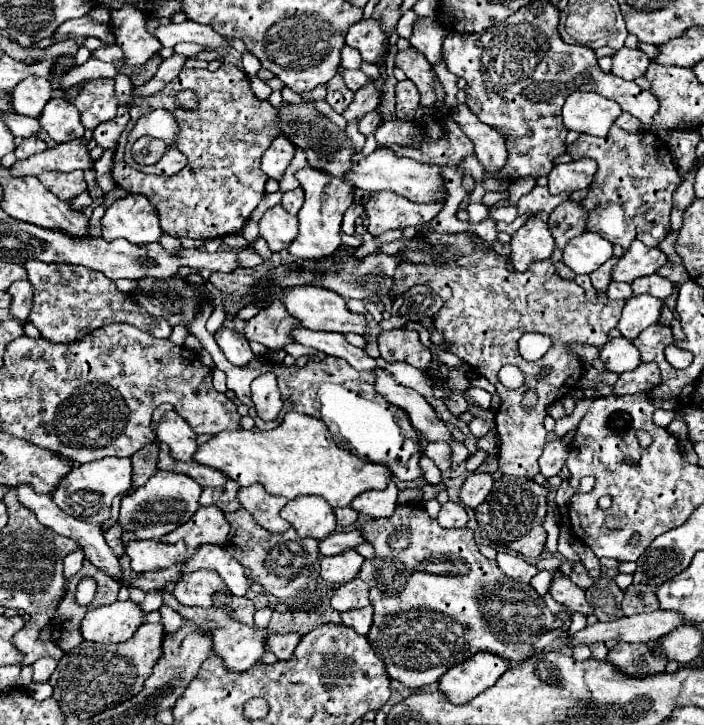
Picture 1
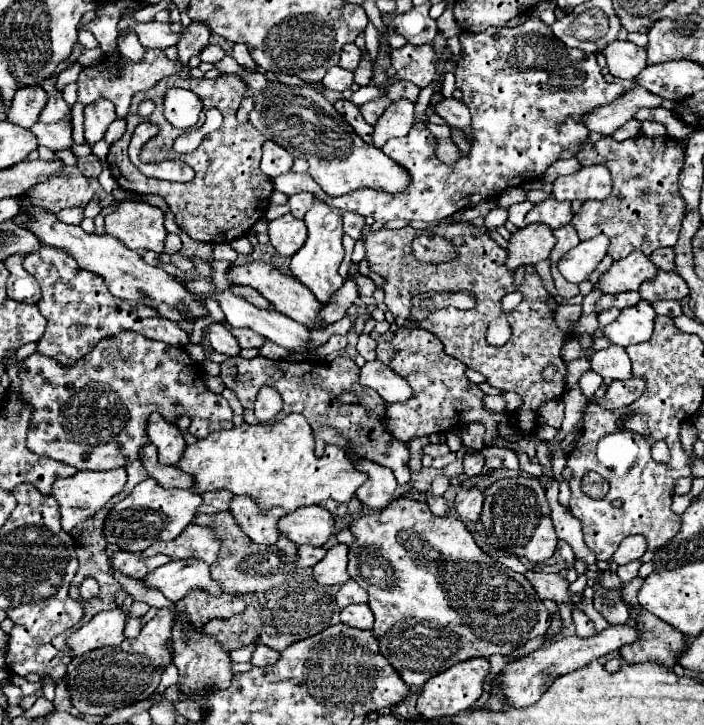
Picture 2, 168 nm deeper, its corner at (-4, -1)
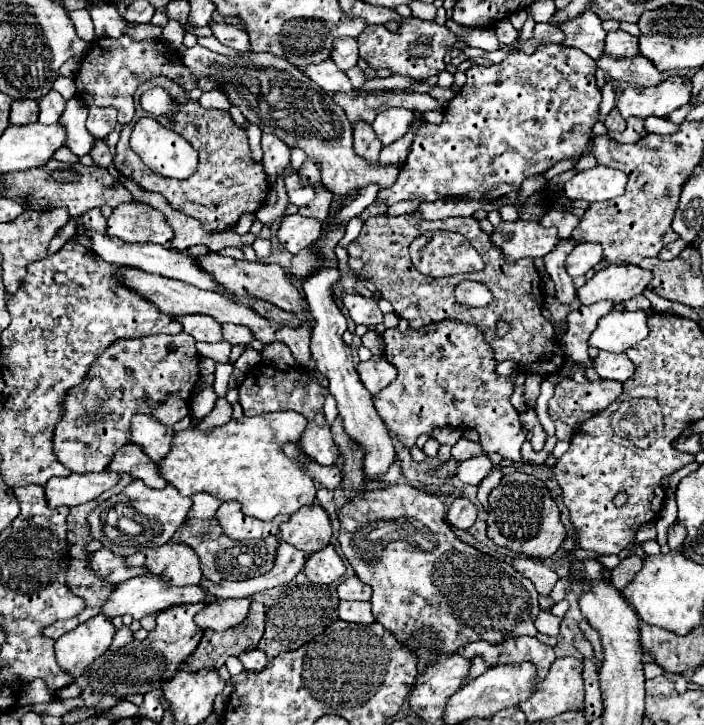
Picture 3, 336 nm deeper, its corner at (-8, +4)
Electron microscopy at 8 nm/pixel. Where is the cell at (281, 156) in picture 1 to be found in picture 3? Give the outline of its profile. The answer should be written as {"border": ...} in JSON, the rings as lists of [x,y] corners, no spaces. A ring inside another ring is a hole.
{"border":[[[262,134],[262,166],[268,176],[278,176],[284,172],[284,168],[290,162],[290,148],[272,134]]]}

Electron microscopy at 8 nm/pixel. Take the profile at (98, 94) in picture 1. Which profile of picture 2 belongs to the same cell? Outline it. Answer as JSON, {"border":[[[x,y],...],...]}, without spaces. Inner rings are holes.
{"border":[[[98,99],[92,105],[84,107],[84,137],[88,143],[96,143],[104,137],[108,125],[116,119],[112,101]]]}

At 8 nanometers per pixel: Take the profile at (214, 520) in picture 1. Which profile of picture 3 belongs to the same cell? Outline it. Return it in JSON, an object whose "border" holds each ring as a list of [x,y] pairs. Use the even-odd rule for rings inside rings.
{"border":[[[164,544],[146,548],[126,558],[128,566],[144,566],[168,586],[188,586],[202,580],[200,560],[196,552],[184,544]]]}

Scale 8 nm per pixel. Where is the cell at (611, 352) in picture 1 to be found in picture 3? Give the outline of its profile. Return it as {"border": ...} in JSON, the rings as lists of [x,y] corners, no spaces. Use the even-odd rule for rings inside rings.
{"border":[[[600,352],[600,354],[594,358],[592,368],[596,370],[596,374],[598,374],[602,380],[626,382],[626,380],[634,374],[634,364],[628,360],[626,354]]]}

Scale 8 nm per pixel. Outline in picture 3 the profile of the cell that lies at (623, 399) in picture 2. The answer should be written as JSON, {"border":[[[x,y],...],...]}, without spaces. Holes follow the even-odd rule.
{"border":[[[562,378],[556,384],[556,392],[548,402],[548,414],[552,422],[560,420],[570,428],[580,428],[584,420],[600,410],[606,410],[622,394],[622,384],[614,380],[596,380],[578,384]]]}

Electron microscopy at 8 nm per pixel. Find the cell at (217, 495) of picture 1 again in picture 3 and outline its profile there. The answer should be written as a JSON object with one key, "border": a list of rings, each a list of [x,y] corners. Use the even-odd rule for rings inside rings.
{"border":[[[194,494],[192,496],[192,508],[188,512],[188,518],[200,518],[200,520],[208,520],[216,514],[218,506],[222,504],[222,500],[216,500],[210,494]]]}

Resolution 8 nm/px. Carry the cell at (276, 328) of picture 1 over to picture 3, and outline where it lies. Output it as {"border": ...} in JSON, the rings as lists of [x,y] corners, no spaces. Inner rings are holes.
{"border":[[[222,324],[222,340],[230,342],[232,346],[236,344],[248,344],[254,340],[252,332],[246,326],[236,326],[236,324]]]}

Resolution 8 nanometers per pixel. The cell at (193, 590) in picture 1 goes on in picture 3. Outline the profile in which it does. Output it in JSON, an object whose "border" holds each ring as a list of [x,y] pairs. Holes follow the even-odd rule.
{"border":[[[232,598],[232,600],[216,600],[212,604],[206,604],[196,614],[196,624],[200,628],[210,628],[216,632],[228,630],[244,622],[250,610],[250,598]]]}

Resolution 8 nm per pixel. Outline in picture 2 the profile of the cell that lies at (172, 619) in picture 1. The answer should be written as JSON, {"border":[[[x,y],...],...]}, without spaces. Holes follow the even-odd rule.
{"border":[[[170,663],[170,665],[168,665],[164,671],[162,671],[162,681],[160,681],[160,685],[158,685],[156,693],[160,693],[160,691],[164,691],[166,687],[174,685],[174,683],[176,683],[176,679],[178,679],[178,671],[176,671],[176,665],[174,665],[174,663]]]}

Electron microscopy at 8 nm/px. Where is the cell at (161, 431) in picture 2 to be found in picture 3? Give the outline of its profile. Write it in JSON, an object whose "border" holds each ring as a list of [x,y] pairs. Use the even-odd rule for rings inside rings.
{"border":[[[136,414],[132,418],[130,444],[140,446],[144,454],[150,456],[152,462],[160,462],[168,454],[172,438],[174,438],[174,430],[170,426],[160,424],[152,416]]]}

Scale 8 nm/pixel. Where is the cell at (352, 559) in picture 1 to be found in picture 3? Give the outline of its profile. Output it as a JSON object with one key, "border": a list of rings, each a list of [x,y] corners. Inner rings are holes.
{"border":[[[326,546],[326,548],[314,552],[306,560],[302,572],[306,574],[308,580],[312,580],[316,584],[332,584],[338,578],[342,578],[342,574],[346,572],[346,566],[344,566],[344,560],[340,558],[340,554],[336,552],[336,548]]]}

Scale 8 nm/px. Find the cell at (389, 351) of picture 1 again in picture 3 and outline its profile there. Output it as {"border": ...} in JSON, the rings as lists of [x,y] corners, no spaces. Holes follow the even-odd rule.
{"border":[[[442,320],[424,328],[408,328],[406,332],[400,332],[398,328],[386,328],[382,338],[386,344],[384,356],[398,370],[398,378],[374,396],[374,406],[388,430],[392,430],[400,442],[412,448],[420,434],[426,434],[434,428],[474,428],[480,434],[480,446],[486,454],[498,452],[504,458],[520,462],[520,420],[516,408],[510,404],[514,380],[500,378],[494,372],[496,358],[488,342],[484,342],[478,326],[464,324],[460,320]]]}

